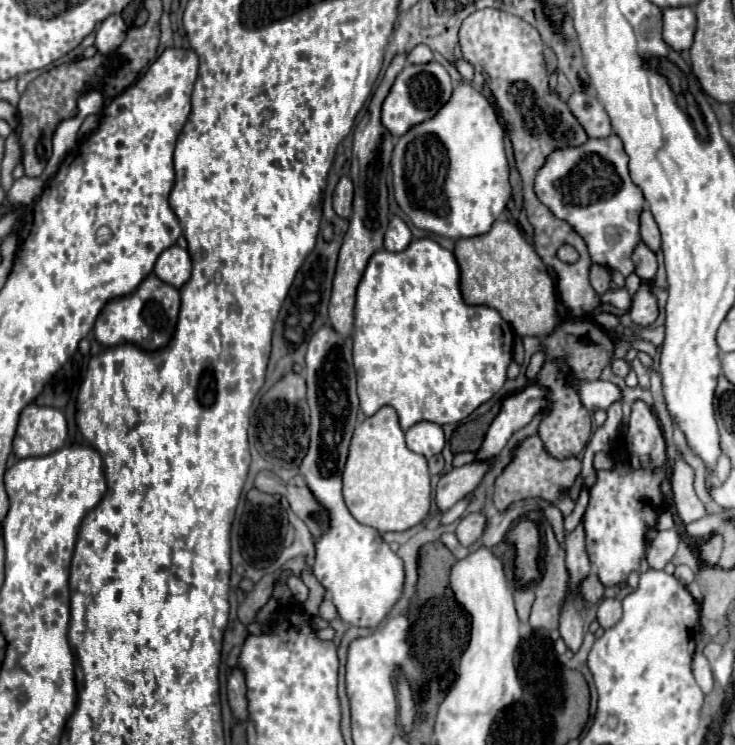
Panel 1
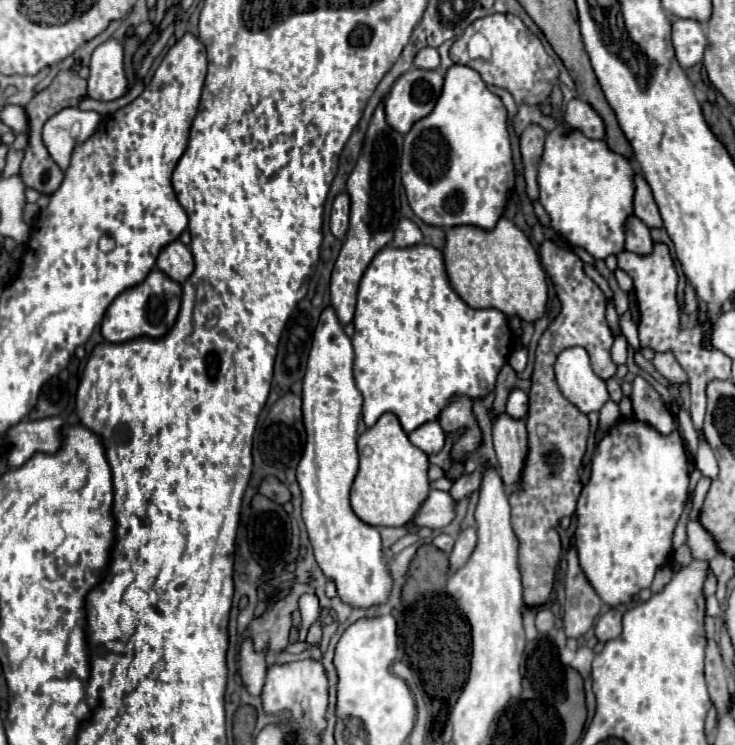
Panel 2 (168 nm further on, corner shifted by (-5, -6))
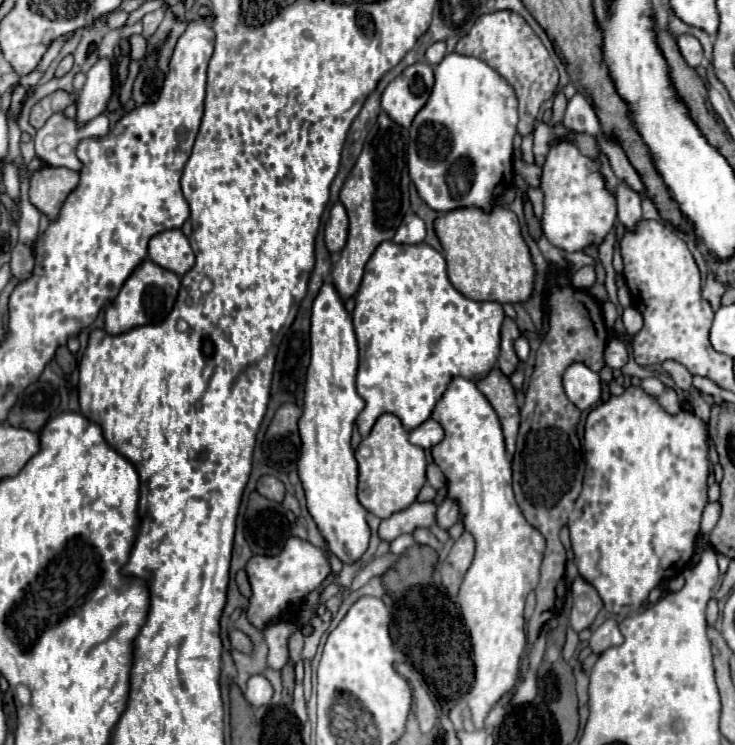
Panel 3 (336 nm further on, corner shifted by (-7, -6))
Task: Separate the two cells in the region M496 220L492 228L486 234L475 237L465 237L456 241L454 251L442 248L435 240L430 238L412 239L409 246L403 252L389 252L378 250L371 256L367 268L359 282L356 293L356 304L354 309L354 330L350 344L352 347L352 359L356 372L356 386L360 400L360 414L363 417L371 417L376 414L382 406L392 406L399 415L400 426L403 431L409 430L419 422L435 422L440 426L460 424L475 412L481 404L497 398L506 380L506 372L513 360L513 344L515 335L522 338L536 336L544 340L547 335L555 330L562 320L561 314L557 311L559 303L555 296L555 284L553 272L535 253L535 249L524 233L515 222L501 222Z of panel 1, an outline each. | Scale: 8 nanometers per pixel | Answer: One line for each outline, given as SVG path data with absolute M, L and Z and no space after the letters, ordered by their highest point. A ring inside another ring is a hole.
M496 220L486 234L465 237L456 241L454 254L461 271L462 298L466 304L489 306L497 310L503 321L510 324L515 335L522 338L536 336L537 339L544 340L562 320L561 314L557 311L559 303L557 303L555 284L553 284L555 276L535 253L530 240L525 237L518 225L513 221L509 224L509 222L501 222L502 220Z
M430 238L412 239L409 246L403 252L389 252L378 250L371 256L367 268L359 282L356 293L356 304L354 309L354 330L350 344L352 347L352 359L356 372L356 386L360 400L360 414L363 417L371 417L376 414L382 406L392 406L399 415L400 426L403 431L409 430L419 422L435 422L440 426L460 424L475 412L481 404L497 398L506 380L506 372L513 360L513 344L515 333L508 322L503 321L499 312L489 306L466 304L460 289L461 271L454 251L442 248L435 240Z

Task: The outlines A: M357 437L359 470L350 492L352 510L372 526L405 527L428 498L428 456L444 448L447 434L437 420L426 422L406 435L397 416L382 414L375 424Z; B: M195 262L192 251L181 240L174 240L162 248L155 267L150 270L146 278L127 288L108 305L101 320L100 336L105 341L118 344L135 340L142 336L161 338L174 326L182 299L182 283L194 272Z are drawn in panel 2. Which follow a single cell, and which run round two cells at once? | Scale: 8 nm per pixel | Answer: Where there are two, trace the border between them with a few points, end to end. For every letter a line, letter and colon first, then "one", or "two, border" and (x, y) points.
A: two, border (407, 434), (409, 441), (428, 455)
B: two, border (155, 267), (157, 266), (180, 284)

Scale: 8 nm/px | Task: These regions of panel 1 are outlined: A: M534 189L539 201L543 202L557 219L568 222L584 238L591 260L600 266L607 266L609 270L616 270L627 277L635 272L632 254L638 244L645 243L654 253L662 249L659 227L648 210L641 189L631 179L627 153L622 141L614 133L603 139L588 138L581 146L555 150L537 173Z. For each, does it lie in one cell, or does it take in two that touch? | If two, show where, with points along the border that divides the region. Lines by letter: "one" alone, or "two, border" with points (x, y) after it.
A: two, border (646, 206), (639, 217), (639, 237), (642, 241)

